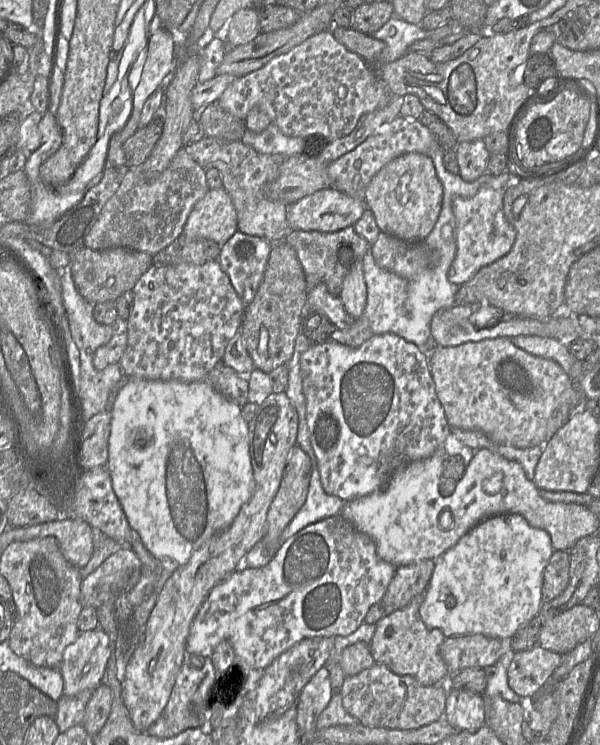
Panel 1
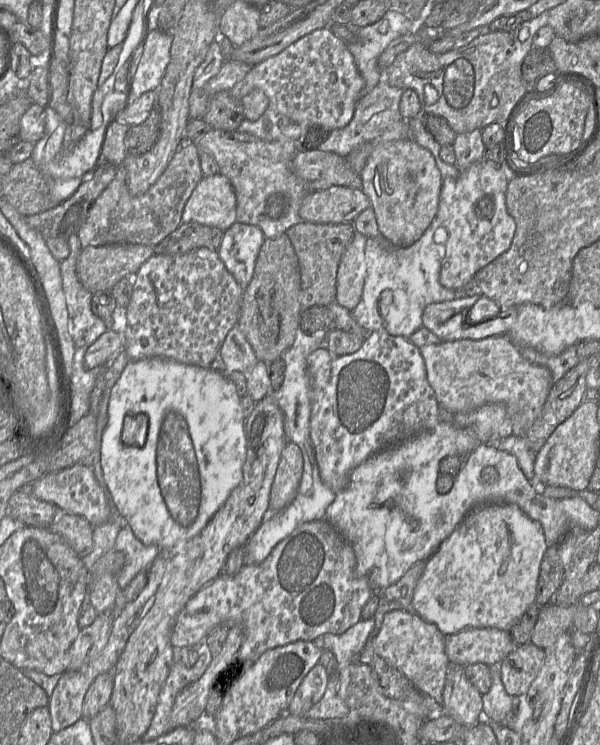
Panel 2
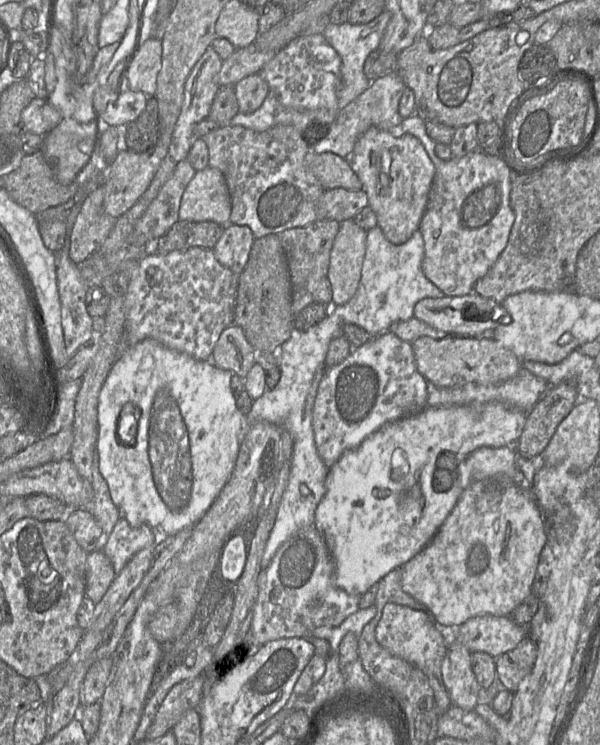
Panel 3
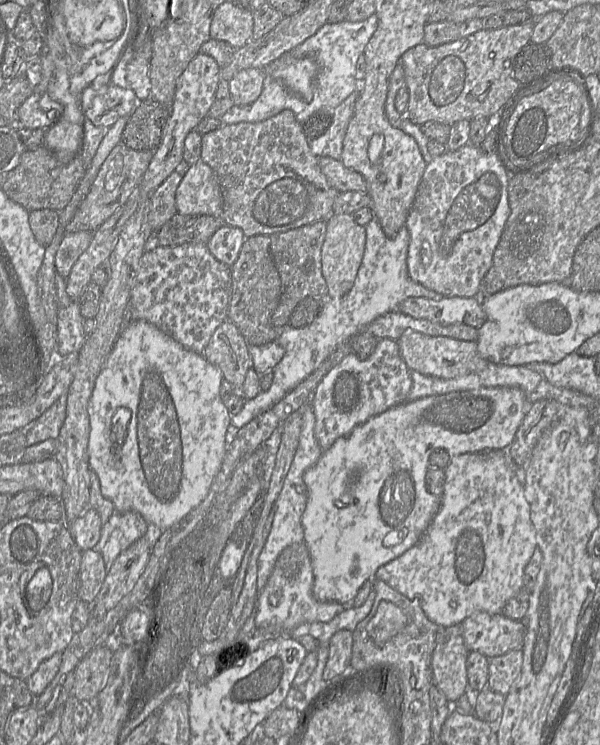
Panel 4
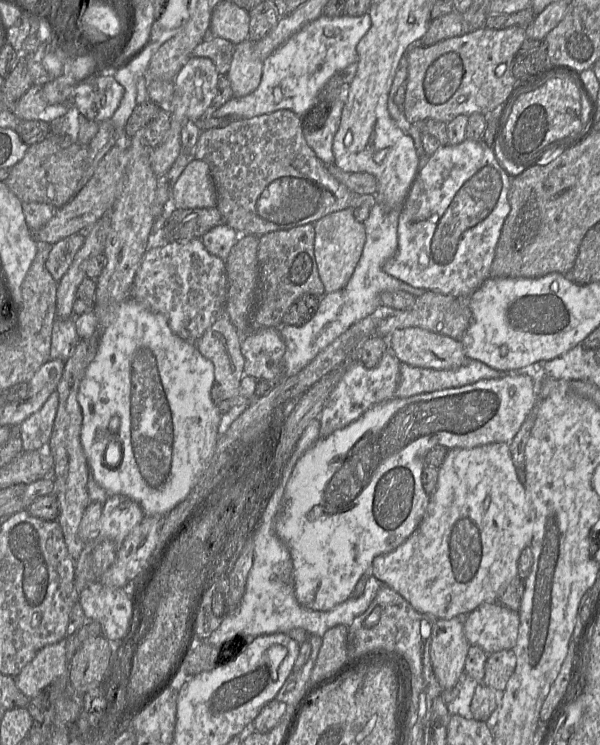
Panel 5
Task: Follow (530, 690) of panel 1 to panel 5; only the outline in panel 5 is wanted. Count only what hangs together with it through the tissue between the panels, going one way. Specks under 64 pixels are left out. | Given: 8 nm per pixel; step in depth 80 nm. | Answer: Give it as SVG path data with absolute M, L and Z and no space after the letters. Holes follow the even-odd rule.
M502 650L487 656L482 683L489 688L503 692L516 667L513 650Z

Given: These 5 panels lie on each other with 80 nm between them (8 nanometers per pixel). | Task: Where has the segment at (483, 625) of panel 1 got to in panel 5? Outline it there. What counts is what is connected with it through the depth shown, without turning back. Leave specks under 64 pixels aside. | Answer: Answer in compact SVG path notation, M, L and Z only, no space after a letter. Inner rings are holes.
M493 443L472 449L449 450L443 464L438 468L438 482L435 492L431 495L430 504L426 515L415 532L393 551L374 558L371 566L373 574L384 585L387 585L416 610L432 616L435 619L451 619L464 617L481 604L497 602L500 593L516 577L518 577L518 559L526 547L530 546L533 536L532 508L526 495L524 485L517 476L516 468L512 462L509 444Z

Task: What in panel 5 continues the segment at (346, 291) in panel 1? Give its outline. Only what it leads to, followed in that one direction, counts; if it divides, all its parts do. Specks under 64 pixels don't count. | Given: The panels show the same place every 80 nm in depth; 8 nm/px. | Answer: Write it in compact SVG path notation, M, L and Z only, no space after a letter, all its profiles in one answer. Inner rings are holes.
M348 208L322 217L314 223L314 228L315 260L325 293L339 291L349 282L361 257L366 240L364 223L358 222L353 216L353 209Z

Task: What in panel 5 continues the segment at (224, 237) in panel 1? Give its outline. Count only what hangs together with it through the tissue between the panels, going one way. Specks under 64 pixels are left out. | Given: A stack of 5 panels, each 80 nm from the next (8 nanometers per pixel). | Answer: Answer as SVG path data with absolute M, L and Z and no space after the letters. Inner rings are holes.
M193 159L171 188L169 206L177 209L217 207L217 193L209 166Z

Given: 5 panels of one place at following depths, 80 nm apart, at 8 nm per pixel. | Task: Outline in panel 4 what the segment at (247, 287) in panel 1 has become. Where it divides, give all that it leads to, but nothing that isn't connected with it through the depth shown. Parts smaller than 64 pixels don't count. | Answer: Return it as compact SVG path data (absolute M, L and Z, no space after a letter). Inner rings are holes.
M224 225L213 234L206 246L215 259L231 267L237 260L245 239L240 228Z

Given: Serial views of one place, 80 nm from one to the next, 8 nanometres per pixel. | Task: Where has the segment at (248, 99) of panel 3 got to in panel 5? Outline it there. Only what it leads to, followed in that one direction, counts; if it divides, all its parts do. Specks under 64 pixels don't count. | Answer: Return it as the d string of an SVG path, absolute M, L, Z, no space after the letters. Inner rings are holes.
M249 38L236 44L227 72L233 96L243 97L254 92L262 78L263 61L256 56L255 43Z

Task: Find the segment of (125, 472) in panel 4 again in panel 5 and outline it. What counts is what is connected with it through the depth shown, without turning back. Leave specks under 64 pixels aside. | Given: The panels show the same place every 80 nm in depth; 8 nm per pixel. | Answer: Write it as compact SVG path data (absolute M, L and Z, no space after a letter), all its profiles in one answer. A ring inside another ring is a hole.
M133 298L125 300L120 305L114 321L103 332L96 356L86 369L77 396L83 417L80 432L81 444L89 471L94 475L96 482L108 494L123 495L137 502L141 506L144 515L159 517L167 515L189 495L214 455L219 436L218 427L222 417L222 414L215 407L211 399L210 391L214 383L213 364L202 356L195 344L175 334L168 326L164 315L151 310ZM113 416L118 416L120 419L120 425L116 434L109 429L109 423ZM116 438L119 444L114 443Z

